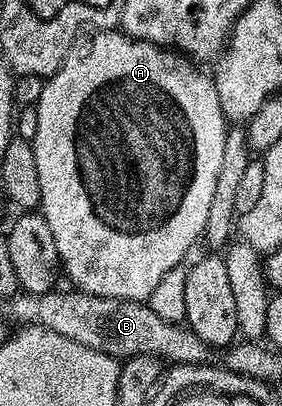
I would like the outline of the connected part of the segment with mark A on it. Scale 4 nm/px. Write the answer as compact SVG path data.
M115 28L96 33L94 37L83 55L78 52L68 54L62 68L44 81L41 96L34 105L37 136L31 141L31 146L41 184L41 213L49 224L49 232L53 232L62 273L66 277L68 274L80 291L99 297L146 303L161 278L180 265L184 261L182 258L190 252L191 245L204 237L209 220L209 203L213 201L213 192L217 189L217 172L221 172L221 155L225 152L229 123L221 112L221 100L217 100L214 81L208 75L206 78L190 57L165 46L142 42L140 38L130 38Z

